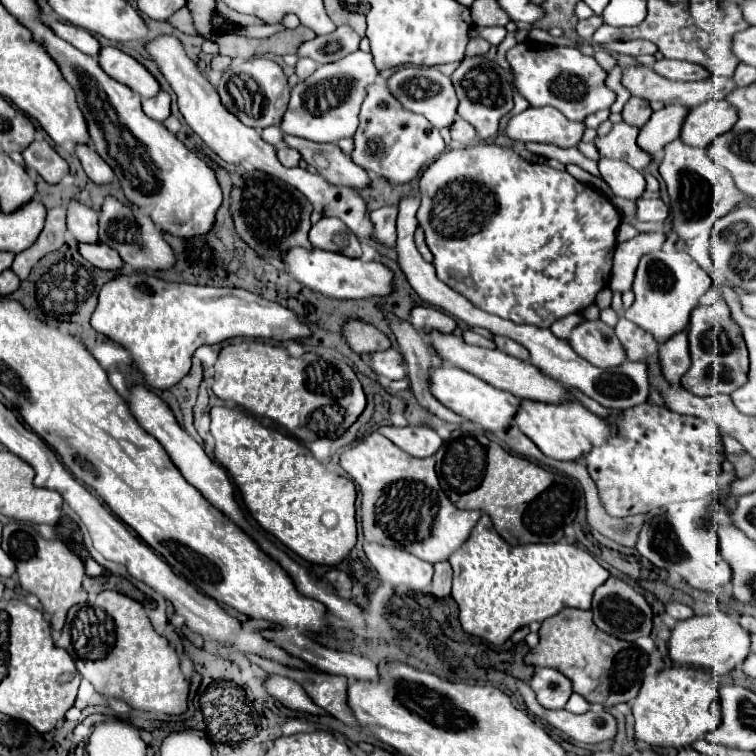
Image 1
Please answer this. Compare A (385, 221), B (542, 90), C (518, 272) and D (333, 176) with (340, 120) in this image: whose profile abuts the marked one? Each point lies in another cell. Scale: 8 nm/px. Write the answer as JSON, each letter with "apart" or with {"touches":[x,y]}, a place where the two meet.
{"A":"apart","B":"apart","C":"apart","D":{"touches":[309,139]}}

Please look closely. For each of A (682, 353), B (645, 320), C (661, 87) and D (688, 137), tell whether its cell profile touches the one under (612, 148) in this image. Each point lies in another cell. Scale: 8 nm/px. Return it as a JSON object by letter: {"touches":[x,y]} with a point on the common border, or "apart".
{"A":"apart","B":"apart","C":"apart","D":"apart"}

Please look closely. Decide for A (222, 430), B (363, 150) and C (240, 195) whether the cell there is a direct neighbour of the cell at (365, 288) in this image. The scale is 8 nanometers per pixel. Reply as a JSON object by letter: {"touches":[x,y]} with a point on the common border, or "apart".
{"A":"apart","B":"apart","C":{"touches":[291,249]}}

